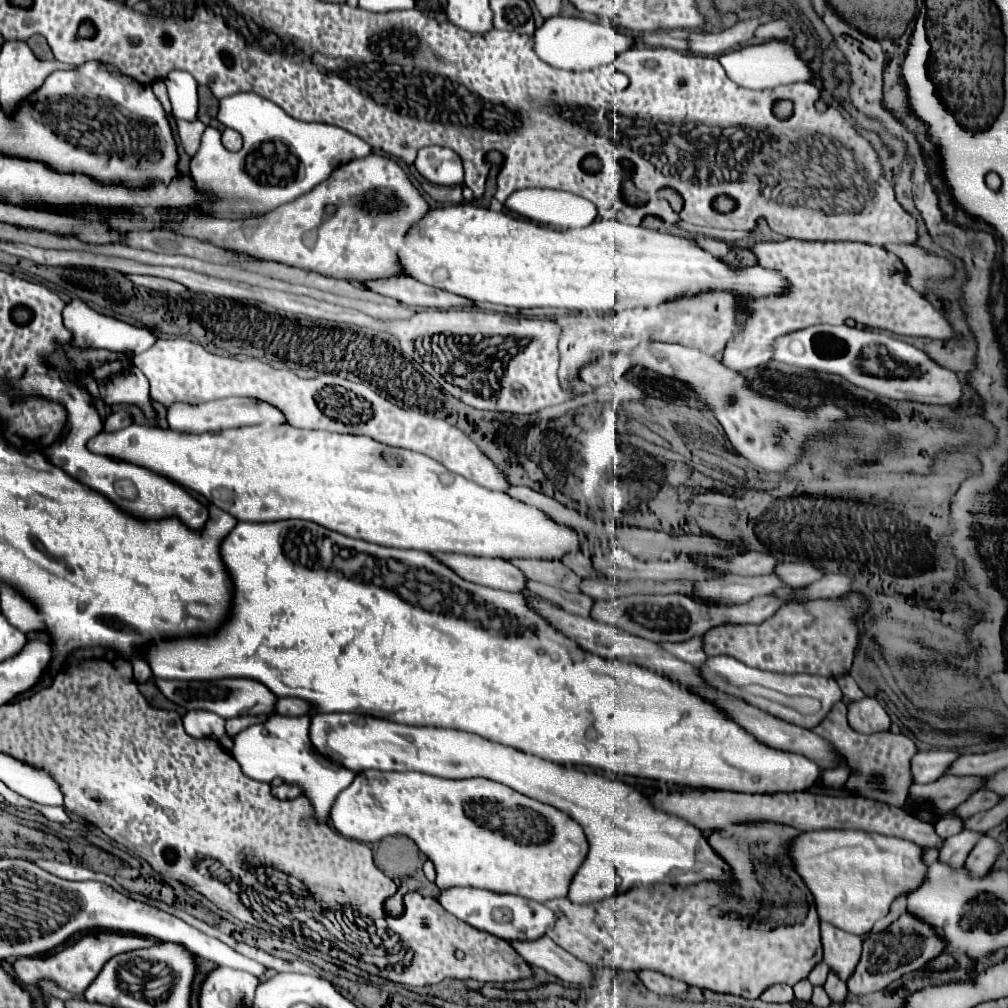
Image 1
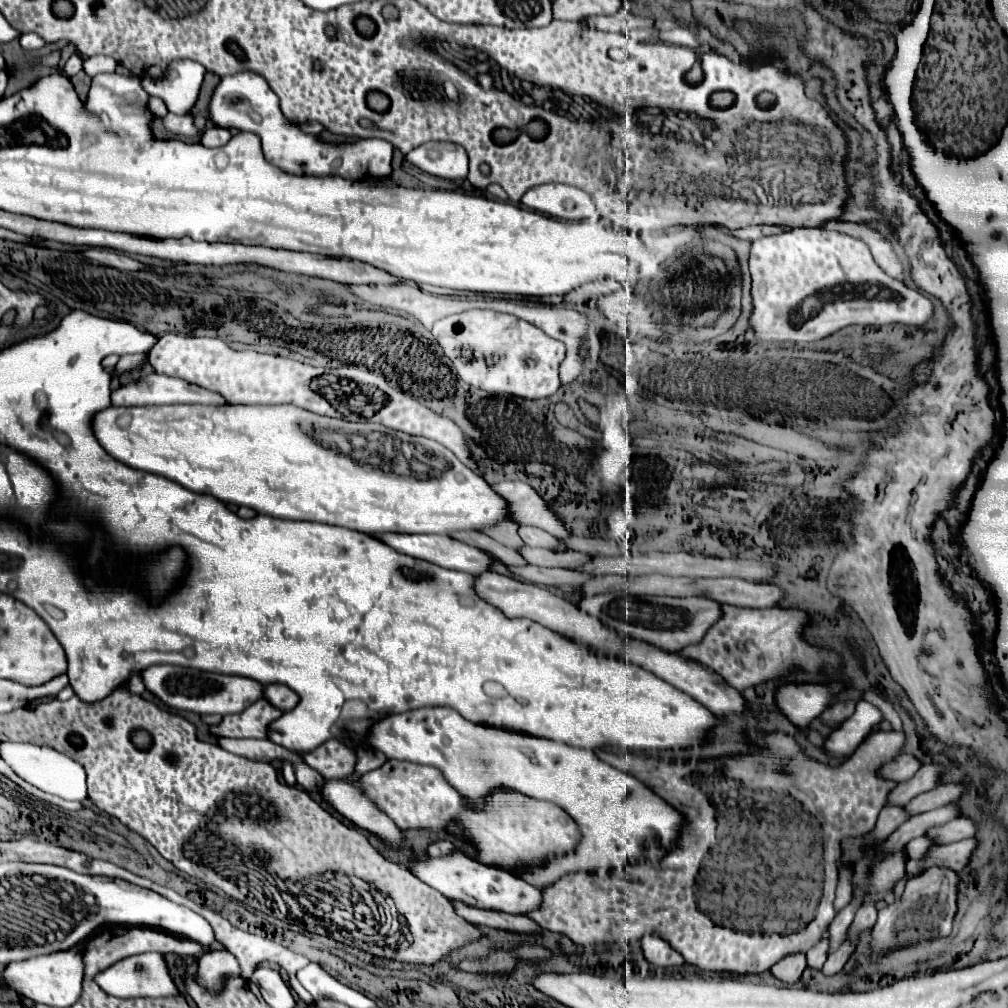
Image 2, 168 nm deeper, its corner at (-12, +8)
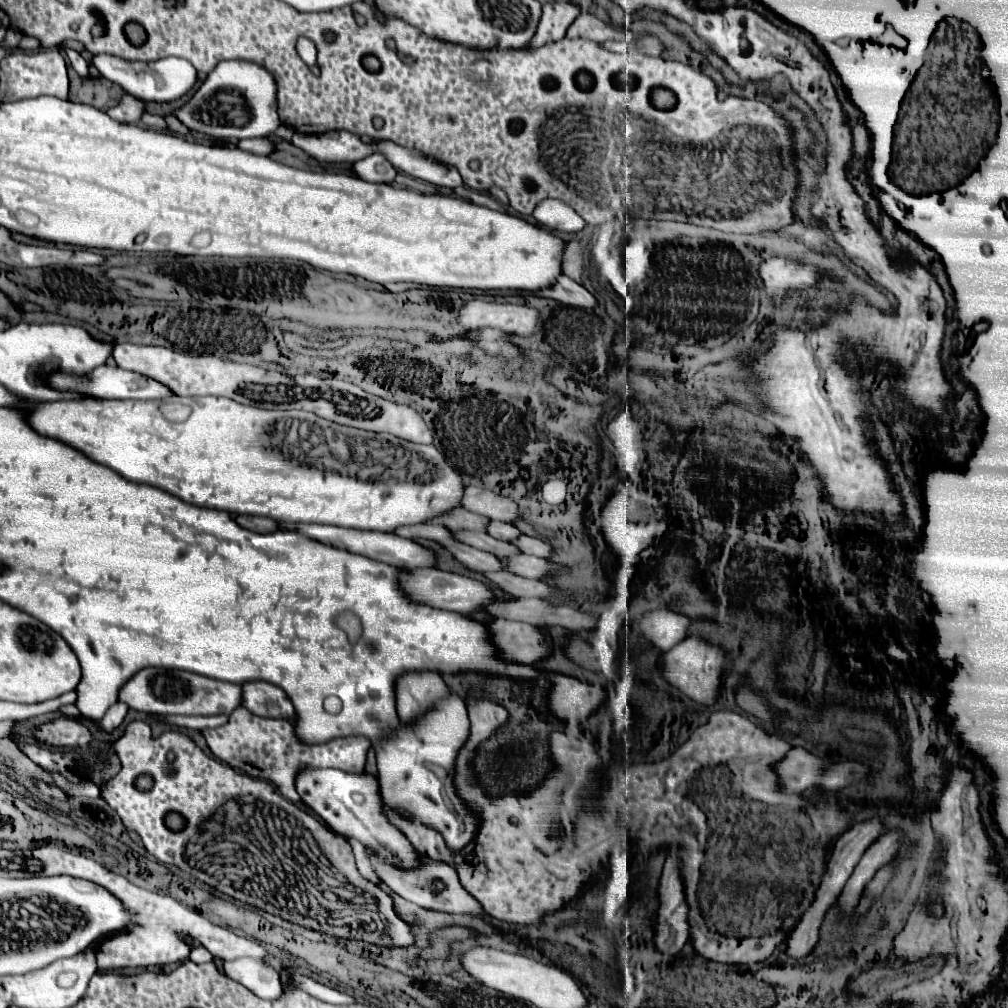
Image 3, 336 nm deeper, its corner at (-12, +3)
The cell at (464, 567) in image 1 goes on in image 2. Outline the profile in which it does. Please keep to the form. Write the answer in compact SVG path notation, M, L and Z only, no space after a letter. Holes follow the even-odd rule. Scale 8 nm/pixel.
M382 532L382 534L372 534L374 538L378 538L380 542L384 542L386 546L390 546L392 550L418 558L418 560L426 560L430 564L442 566L442 568L450 568L450 570L460 570L460 572L468 572L468 574L482 574L488 570L488 566L492 564L492 556L468 546L460 540L454 540L450 536L438 536L438 534L396 534L396 532Z

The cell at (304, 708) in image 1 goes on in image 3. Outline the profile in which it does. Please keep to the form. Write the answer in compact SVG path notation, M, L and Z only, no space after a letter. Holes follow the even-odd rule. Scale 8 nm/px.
M252 681L242 685L242 705L260 717L292 719L294 705L286 693L266 681Z

